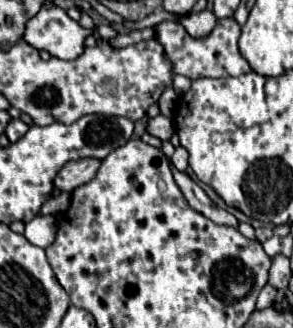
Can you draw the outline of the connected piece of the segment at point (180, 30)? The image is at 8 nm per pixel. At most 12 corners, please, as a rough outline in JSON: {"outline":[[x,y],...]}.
{"outline":[[235,18],[203,38],[179,22],[155,24],[173,74],[241,76],[251,66],[237,48]]}

